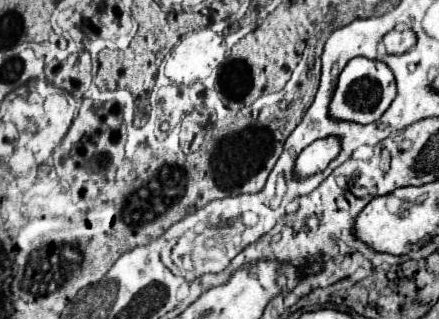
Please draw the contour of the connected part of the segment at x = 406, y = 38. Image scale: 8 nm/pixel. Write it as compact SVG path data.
M400 28L400 30L388 32L382 38L382 44L384 44L388 54L404 54L406 50L410 50L416 44L416 36L408 28Z

